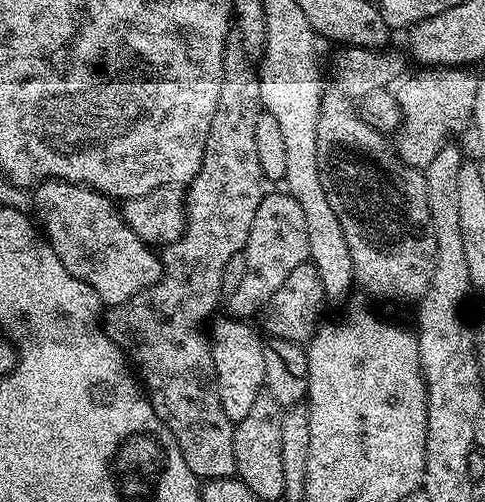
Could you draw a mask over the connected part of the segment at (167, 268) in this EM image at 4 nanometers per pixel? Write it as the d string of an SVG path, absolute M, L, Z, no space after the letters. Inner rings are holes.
M231 33L224 48L220 100L216 104L216 116L212 116L212 128L208 128L204 160L200 164L200 172L196 172L194 179L185 187L186 232L182 238L169 243L163 249L166 251L161 251L162 277L157 284L141 290L124 304L109 307L104 314L107 336L126 355L156 416L160 416L160 420L168 424L172 436L176 436L176 444L180 444L180 452L184 452L184 461L200 480L232 478L236 474L235 423L231 422L224 412L224 404L220 404L216 364L210 351L208 323L215 313L213 310L220 306L220 299L223 297L221 276L224 268L233 253L245 251L246 241L252 232L252 219L256 216L256 208L260 208L264 193L262 169L256 156L256 116L261 113L263 109L258 71L248 56L240 35Z

